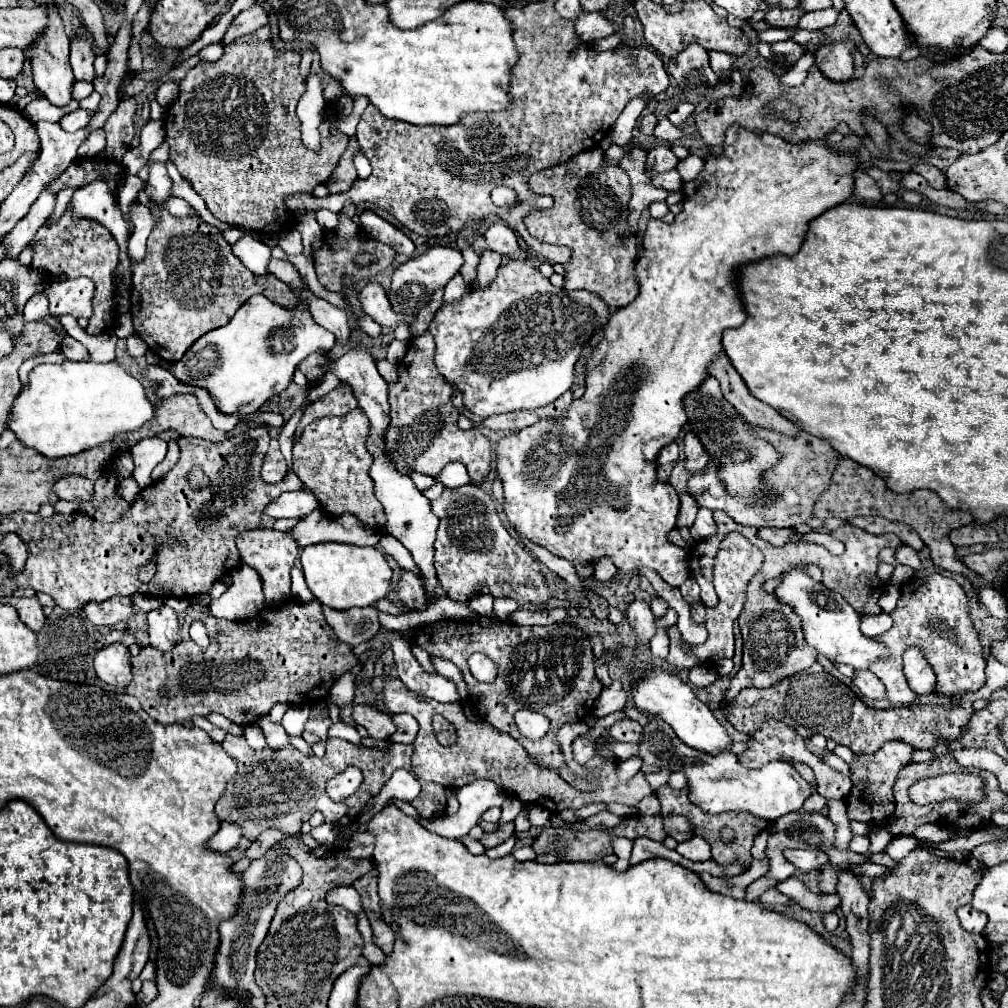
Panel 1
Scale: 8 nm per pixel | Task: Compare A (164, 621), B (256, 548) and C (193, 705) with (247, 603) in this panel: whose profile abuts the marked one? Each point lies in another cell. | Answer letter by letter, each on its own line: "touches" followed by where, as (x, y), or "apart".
A: apart
B: touches (260, 579)
C: touches (236, 619)

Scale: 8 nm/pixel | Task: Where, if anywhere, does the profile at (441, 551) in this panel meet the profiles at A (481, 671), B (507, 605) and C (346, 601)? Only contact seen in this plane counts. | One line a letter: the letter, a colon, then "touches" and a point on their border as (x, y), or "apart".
A: apart
B: touches (511, 597)
C: apart

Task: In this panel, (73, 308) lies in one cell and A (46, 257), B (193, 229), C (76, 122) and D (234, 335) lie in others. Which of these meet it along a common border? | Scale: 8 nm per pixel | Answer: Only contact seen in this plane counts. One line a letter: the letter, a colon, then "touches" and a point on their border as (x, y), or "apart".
A: touches (87, 278)
B: apart
C: apart
D: apart

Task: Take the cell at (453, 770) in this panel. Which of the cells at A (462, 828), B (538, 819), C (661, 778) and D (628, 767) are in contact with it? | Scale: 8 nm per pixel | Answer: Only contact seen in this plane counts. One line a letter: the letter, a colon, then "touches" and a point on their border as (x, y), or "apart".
A: touches (488, 779)
B: touches (543, 806)
C: touches (647, 782)
D: touches (617, 775)

